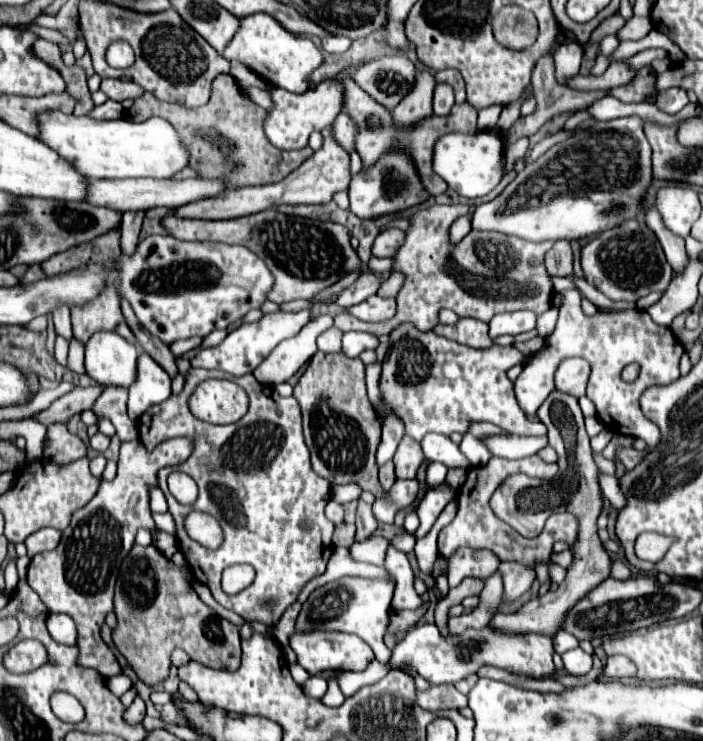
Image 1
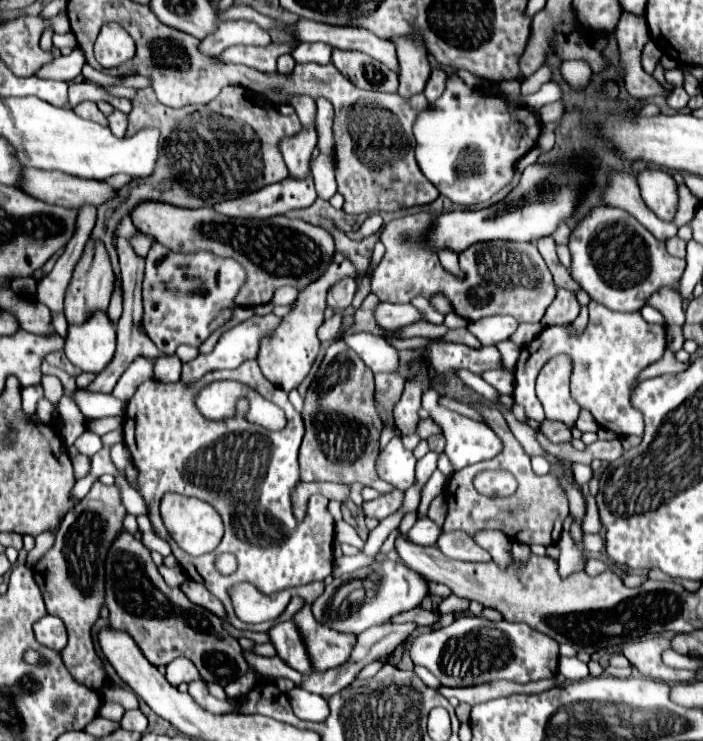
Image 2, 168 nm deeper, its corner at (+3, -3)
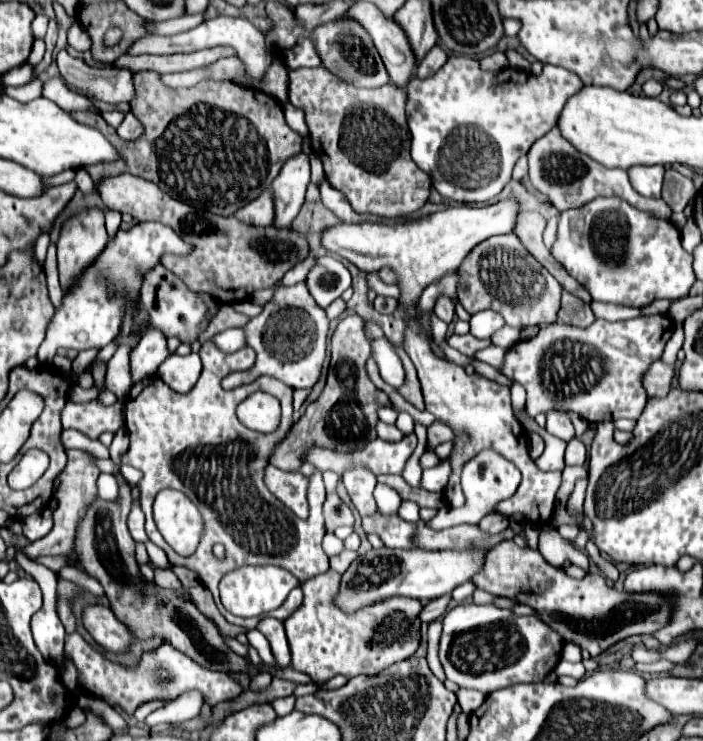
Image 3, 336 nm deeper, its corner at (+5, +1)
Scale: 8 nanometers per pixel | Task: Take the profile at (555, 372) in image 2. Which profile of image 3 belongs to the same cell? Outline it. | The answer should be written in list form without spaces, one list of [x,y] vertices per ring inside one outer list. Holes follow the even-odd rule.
[[[554,409],[554,411],[546,413],[546,431],[564,441],[570,441],[574,437],[574,427],[572,427],[572,421],[566,411]]]

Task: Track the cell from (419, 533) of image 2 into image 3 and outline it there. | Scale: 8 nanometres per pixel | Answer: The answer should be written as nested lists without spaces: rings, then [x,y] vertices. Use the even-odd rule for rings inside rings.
[[[482,451],[472,461],[468,461],[462,471],[462,491],[466,495],[466,505],[460,509],[440,509],[434,519],[426,521],[426,525],[430,525],[430,529],[446,529],[460,523],[480,523],[480,519],[492,513],[500,501],[512,497],[518,485],[520,485],[520,471],[516,469],[514,463],[510,463],[496,451]]]

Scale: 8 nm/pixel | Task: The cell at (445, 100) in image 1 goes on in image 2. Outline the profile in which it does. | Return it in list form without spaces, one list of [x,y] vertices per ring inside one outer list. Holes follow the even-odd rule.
[[[434,69],[430,73],[430,79],[428,79],[426,87],[424,87],[424,97],[428,99],[428,103],[432,103],[440,97],[440,93],[444,91],[444,85],[446,85],[446,71]]]

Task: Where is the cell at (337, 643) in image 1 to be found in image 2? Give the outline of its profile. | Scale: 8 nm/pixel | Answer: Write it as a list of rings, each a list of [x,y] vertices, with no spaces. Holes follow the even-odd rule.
[[[292,621],[288,623],[276,623],[270,631],[270,641],[272,645],[276,647],[278,651],[278,657],[290,665],[292,669],[300,671],[302,675],[310,673],[312,671],[312,665],[308,661],[308,653],[304,649],[304,643],[302,643],[302,637],[296,629],[296,625]]]

